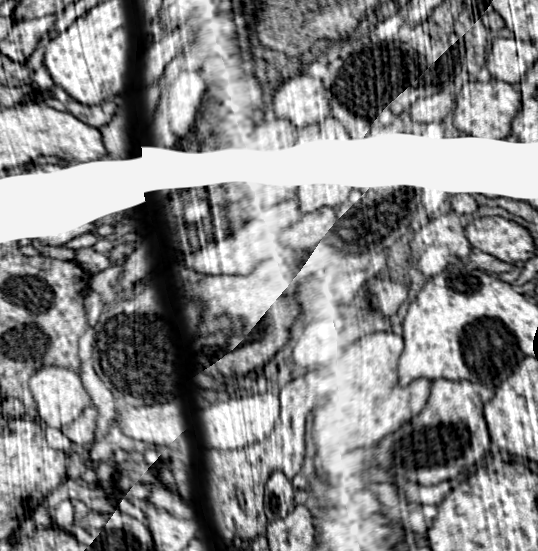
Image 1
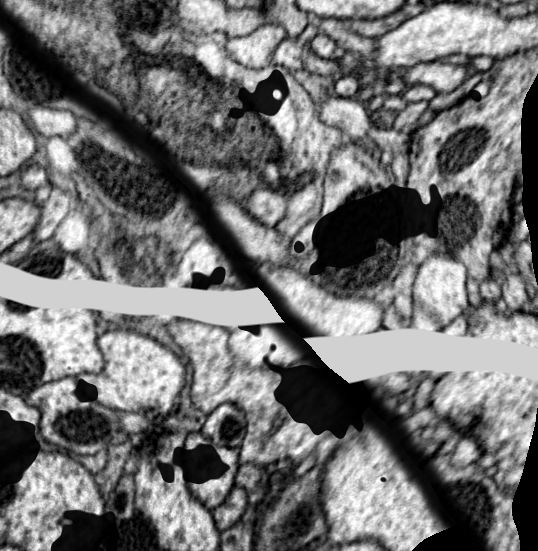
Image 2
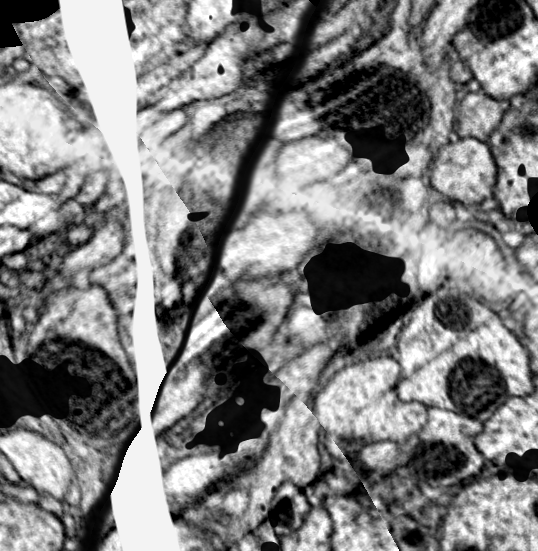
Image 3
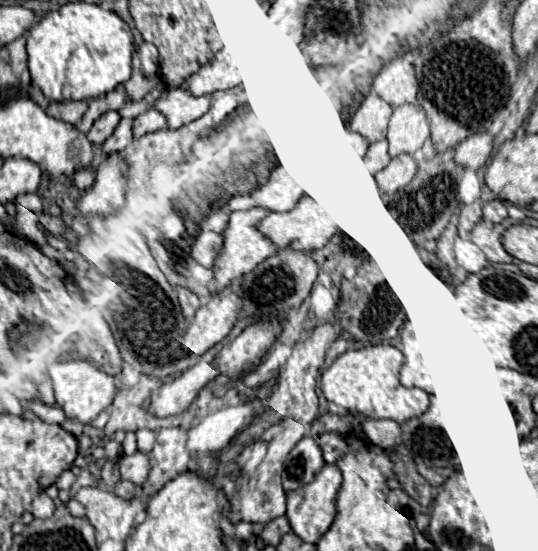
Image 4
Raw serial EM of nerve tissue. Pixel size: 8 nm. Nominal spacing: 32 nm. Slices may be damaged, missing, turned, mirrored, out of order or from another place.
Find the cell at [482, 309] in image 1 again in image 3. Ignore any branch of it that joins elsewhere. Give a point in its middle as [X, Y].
[456, 355]

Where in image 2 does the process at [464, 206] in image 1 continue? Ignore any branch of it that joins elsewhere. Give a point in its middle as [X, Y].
[33, 177]

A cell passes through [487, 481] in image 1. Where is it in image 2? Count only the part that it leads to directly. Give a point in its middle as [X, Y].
[54, 504]

